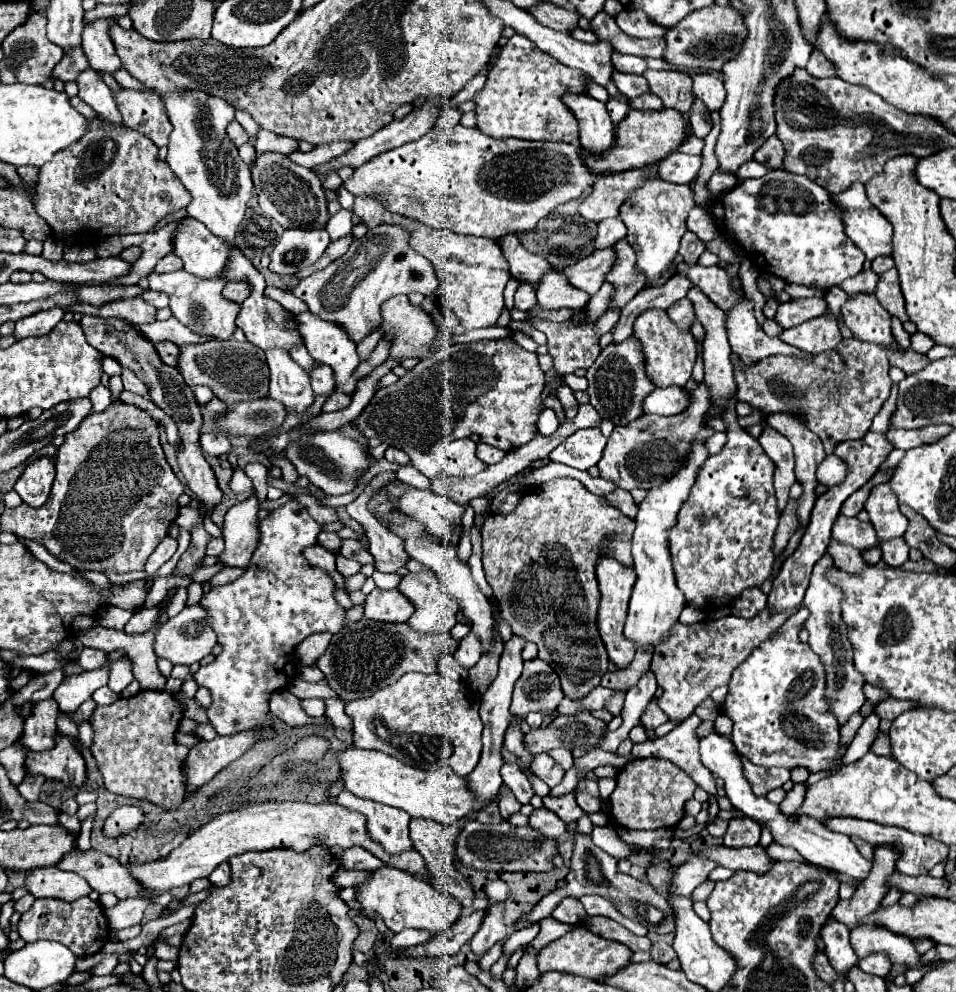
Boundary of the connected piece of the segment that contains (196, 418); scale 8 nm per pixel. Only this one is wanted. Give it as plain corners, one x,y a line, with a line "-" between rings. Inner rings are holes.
83,316
81,320
83,332
89,340
89,344
93,348
97,348
101,354
115,358
121,366
127,366
129,370
135,372
135,376
149,388
149,396
151,400
177,422
179,428
179,444
177,444
177,462
179,468
187,480
187,486
191,488
191,492
195,492
197,498
205,500
207,506
215,506
221,500
221,490
217,486
215,474
211,470
211,466
207,464
203,452
201,452
201,444
199,444
199,436
201,436
201,426
203,426
203,418
199,412
199,404
193,396
193,390
185,384
181,372
177,368
171,368
167,364
161,362
157,350
153,348
153,344
127,320
123,318
101,318
101,316

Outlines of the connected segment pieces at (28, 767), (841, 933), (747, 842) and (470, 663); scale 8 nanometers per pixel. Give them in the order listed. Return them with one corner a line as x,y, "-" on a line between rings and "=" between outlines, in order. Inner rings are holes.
57,732
53,736
55,748
45,752
33,752
23,746
21,736
15,744
25,752
25,772
27,774
41,774
47,780
57,780
63,786
83,786
87,782
85,760
77,748
77,740
71,736
63,736
=
831,918
821,930
821,938
825,942
825,954
833,968
837,968
837,972
841,974
847,974
847,968
851,968
859,960
849,944
849,928
=
735,816
729,820
727,834
723,836
723,844
729,848
739,848
739,846
755,846
761,836
761,826
747,818
747,816
=
469,632
459,642
459,648
455,652
455,658
457,658
457,662
463,668
473,668
479,662
479,658
481,658
481,646
477,644
477,636
473,636
473,632

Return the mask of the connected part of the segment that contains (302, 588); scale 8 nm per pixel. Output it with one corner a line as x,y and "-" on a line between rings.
289,502
273,510
269,518
259,520
259,530
261,530
261,540
245,574
231,584
213,586
211,592
201,598
201,604
211,614
213,630
219,638
219,644
223,646
223,652
209,666
201,666
193,674
193,680
197,682
197,686
205,686
211,690
213,704
207,708
207,716
217,734
237,734
253,726
265,726
263,736
271,736
273,722
269,718
269,706
267,706
269,694
273,690
285,688
295,678
295,664
293,664
295,646
303,642
307,636
317,632
331,632
331,634
339,632
345,620
345,610
333,598
335,582
329,578
327,572
313,568
301,554
305,546
317,542
317,534
321,532
321,526
309,516
305,506
299,502

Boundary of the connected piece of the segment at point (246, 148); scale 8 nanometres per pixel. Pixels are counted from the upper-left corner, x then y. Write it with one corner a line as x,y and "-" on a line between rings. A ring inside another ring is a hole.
243,144
243,146
239,148
239,156
241,156
241,160
253,170
253,164
255,164
255,158
257,158
255,148
253,148
251,144

